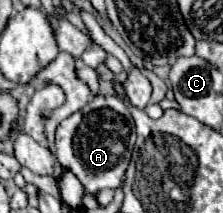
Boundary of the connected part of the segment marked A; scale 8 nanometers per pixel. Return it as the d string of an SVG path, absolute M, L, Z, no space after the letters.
M94 96L82 110L70 114L66 120L62 120L56 128L56 158L64 168L72 168L72 172L76 172L76 176L80 176L80 182L84 184L84 188L88 188L90 194L98 194L102 188L118 188L124 172L130 164L130 154L136 142L136 126L134 120L126 108L126 104L116 98L116 96Z

